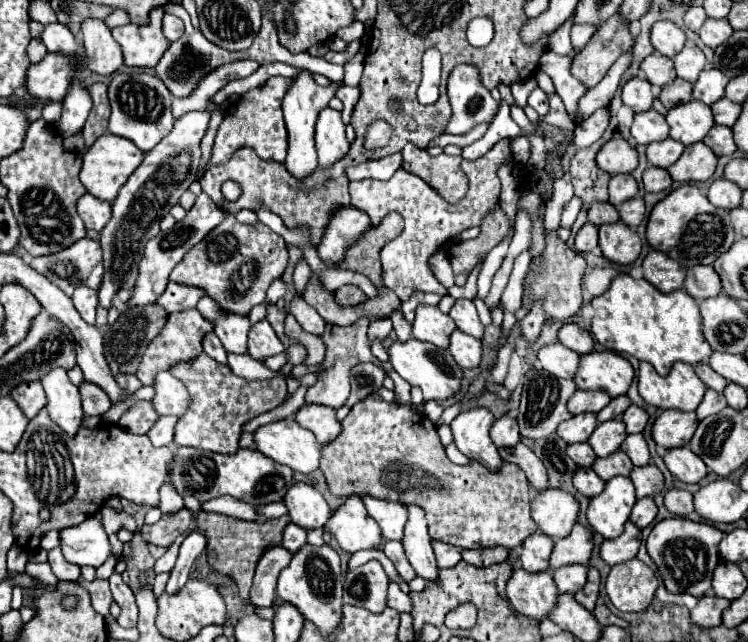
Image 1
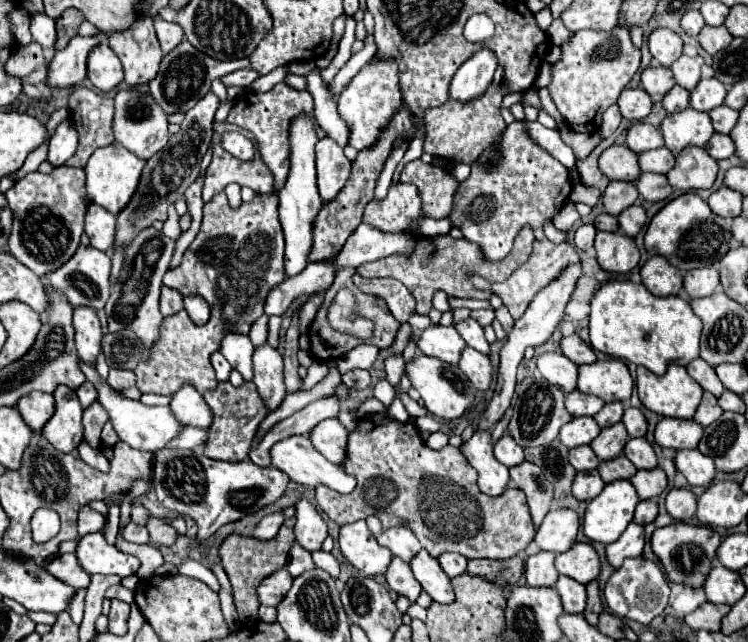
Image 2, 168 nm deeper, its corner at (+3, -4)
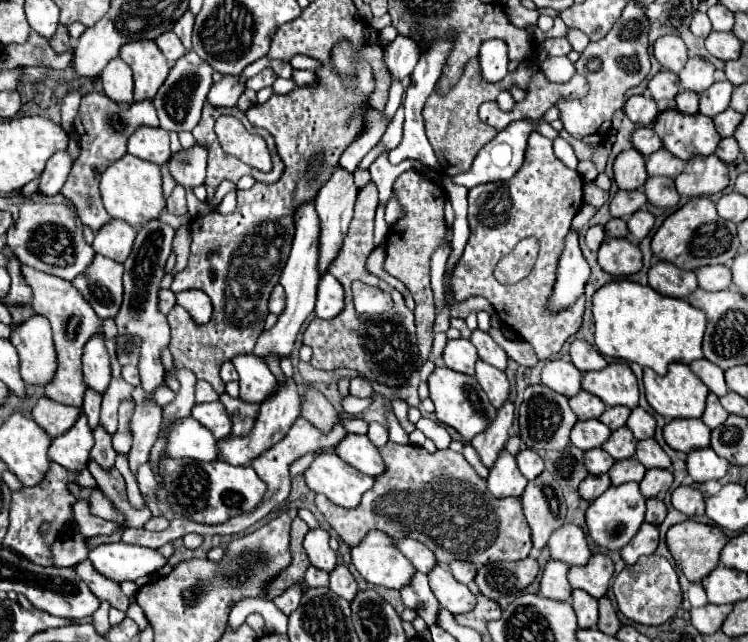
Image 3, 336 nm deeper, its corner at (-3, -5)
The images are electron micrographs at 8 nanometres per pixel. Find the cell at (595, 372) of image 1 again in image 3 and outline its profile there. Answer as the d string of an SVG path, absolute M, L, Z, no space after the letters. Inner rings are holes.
M624 362L608 364L598 372L586 372L582 378L582 388L596 394L606 402L606 406L638 406L638 380Z

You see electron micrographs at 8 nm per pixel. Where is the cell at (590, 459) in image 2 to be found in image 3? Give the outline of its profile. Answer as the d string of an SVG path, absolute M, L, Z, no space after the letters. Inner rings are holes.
M594 448L594 450L584 452L584 464L590 474L606 474L610 466L614 464L614 458L602 448Z

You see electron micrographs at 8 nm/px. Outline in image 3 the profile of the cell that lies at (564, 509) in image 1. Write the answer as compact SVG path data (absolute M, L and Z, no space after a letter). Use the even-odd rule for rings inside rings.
M564 524L560 530L556 530L550 536L548 548L554 560L566 562L568 566L584 566L592 556L582 528L574 524Z

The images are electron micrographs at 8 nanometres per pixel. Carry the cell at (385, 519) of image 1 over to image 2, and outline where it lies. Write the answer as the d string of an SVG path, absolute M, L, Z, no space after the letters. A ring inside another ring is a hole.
M366 517L366 521L368 521L368 529L378 539L378 543L388 547L396 557L404 559L406 563L420 551L420 541L410 531L410 527L398 525L398 527L384 529L378 517Z

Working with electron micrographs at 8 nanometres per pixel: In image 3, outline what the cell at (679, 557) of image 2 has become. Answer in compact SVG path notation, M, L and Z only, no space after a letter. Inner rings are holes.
M686 520L668 530L666 544L684 576L690 582L700 582L718 566L726 538L718 526Z

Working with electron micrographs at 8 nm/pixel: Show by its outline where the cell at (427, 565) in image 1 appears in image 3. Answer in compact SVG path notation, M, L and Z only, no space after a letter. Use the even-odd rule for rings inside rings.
M436 566L430 574L430 588L434 592L434 596L438 598L440 606L446 608L450 614L458 616L458 614L466 614L476 606L476 594L472 594L472 590L464 584L460 584L448 568Z

